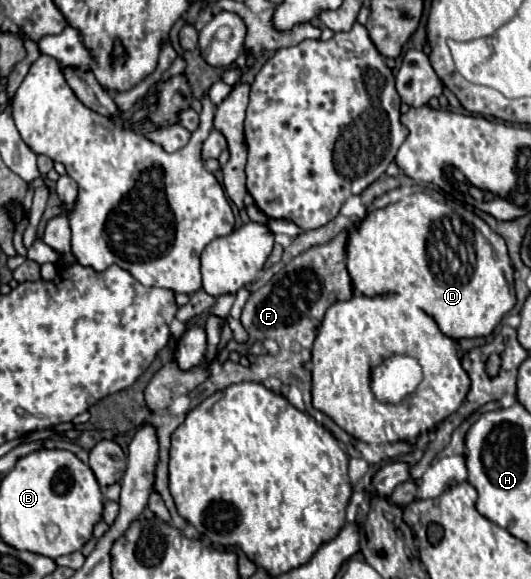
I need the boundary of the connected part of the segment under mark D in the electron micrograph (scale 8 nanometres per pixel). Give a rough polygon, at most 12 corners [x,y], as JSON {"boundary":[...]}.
{"boundary":[[413,185],[349,233],[367,297],[411,297],[453,341],[515,305],[505,241]]}

